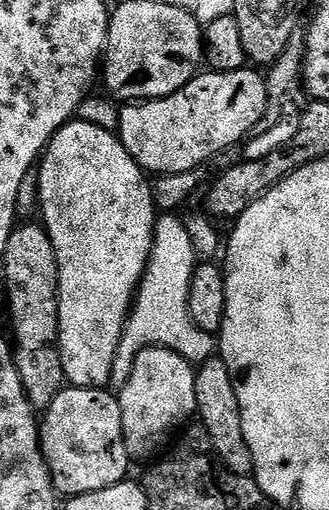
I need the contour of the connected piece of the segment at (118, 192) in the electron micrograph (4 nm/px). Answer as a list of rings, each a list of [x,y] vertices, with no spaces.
[[[79,119],[69,121],[49,139],[38,173],[39,169],[42,224],[58,263],[58,335],[64,379],[78,389],[102,389],[112,385],[116,352],[140,280],[148,270],[158,220],[154,185],[113,130]]]

